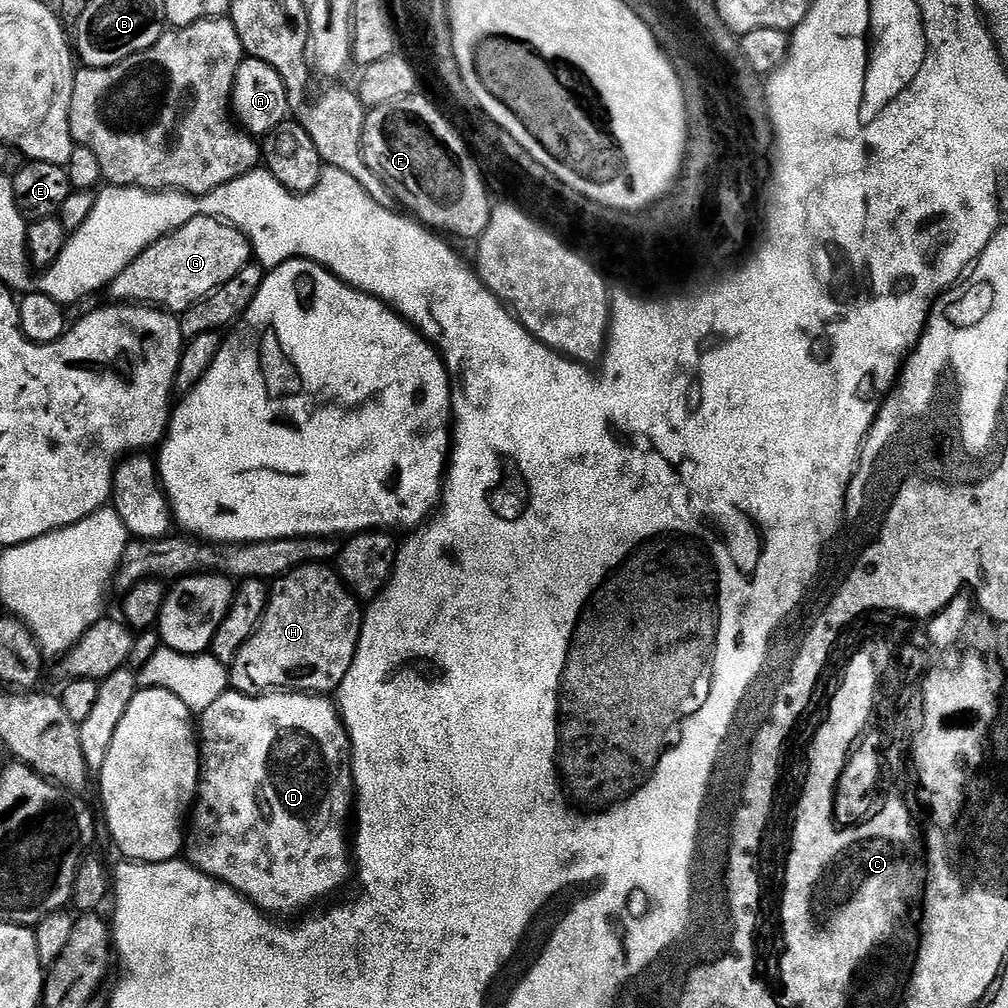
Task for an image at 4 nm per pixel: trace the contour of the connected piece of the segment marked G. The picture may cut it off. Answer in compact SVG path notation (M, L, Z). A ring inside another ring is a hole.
M199 216L142 250L138 258L112 280L111 299L121 304L155 306L179 314L230 282L238 270L253 260L252 244L242 230L215 216Z

